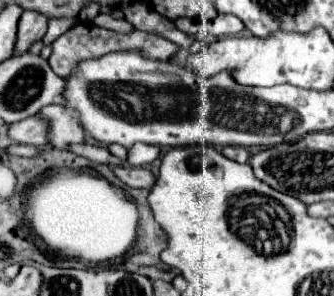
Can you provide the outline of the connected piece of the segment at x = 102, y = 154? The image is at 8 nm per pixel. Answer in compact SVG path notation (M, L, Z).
M83 143L79 147L69 147L73 153L77 155L83 155L87 159L91 159L93 163L103 163L103 165L123 165L121 159L113 157L105 147L95 147L95 145L89 145L89 143Z

